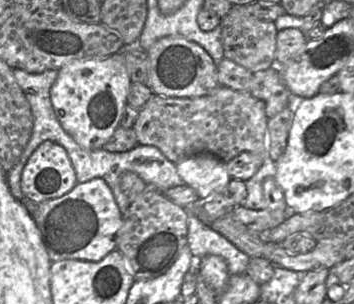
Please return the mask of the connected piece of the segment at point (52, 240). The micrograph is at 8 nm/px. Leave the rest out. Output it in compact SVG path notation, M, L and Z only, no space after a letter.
M95 178L77 185L59 198L38 204L34 220L51 262L78 259L97 262L116 249L122 214L107 183Z

